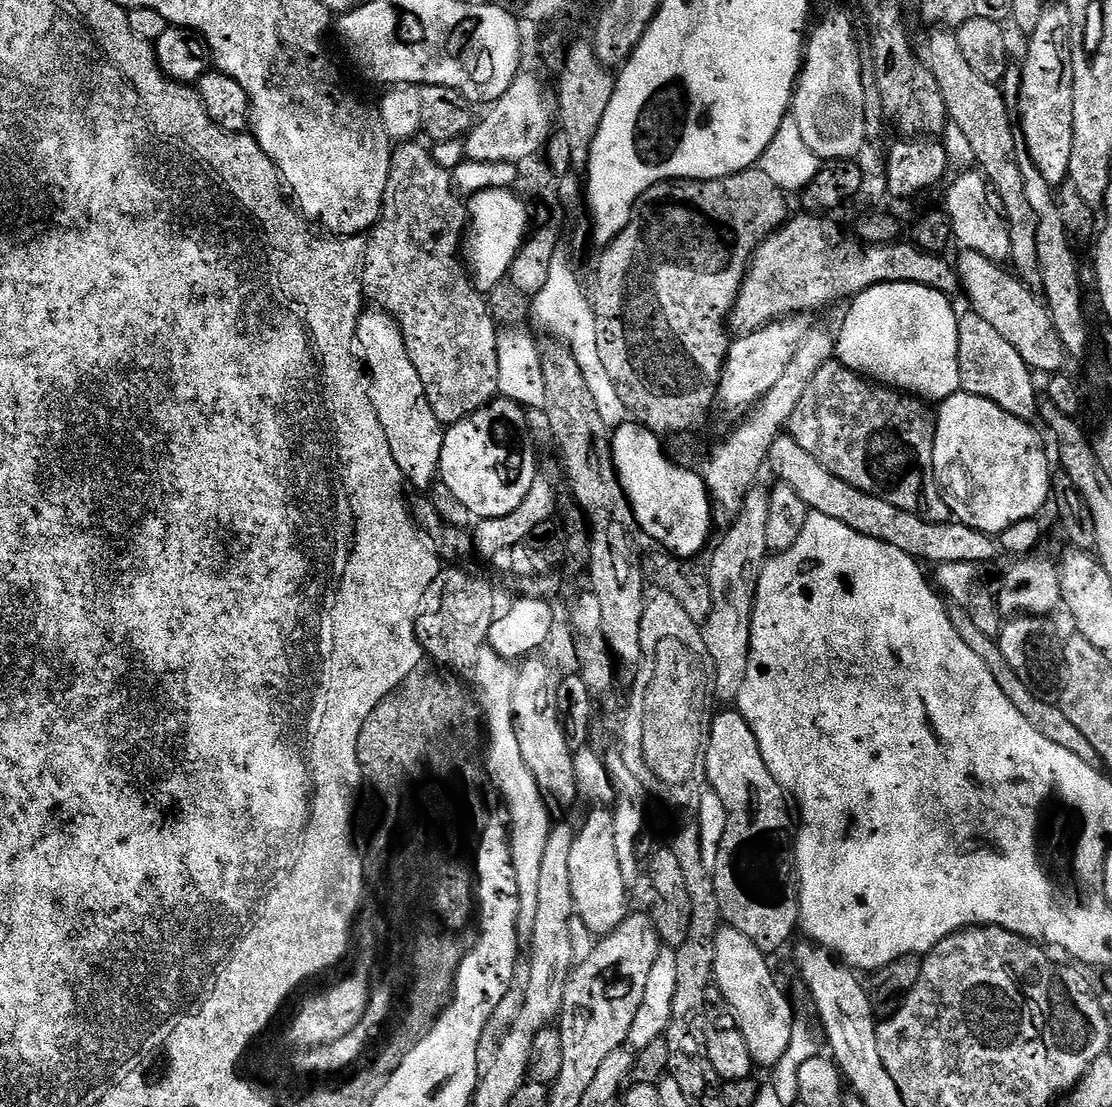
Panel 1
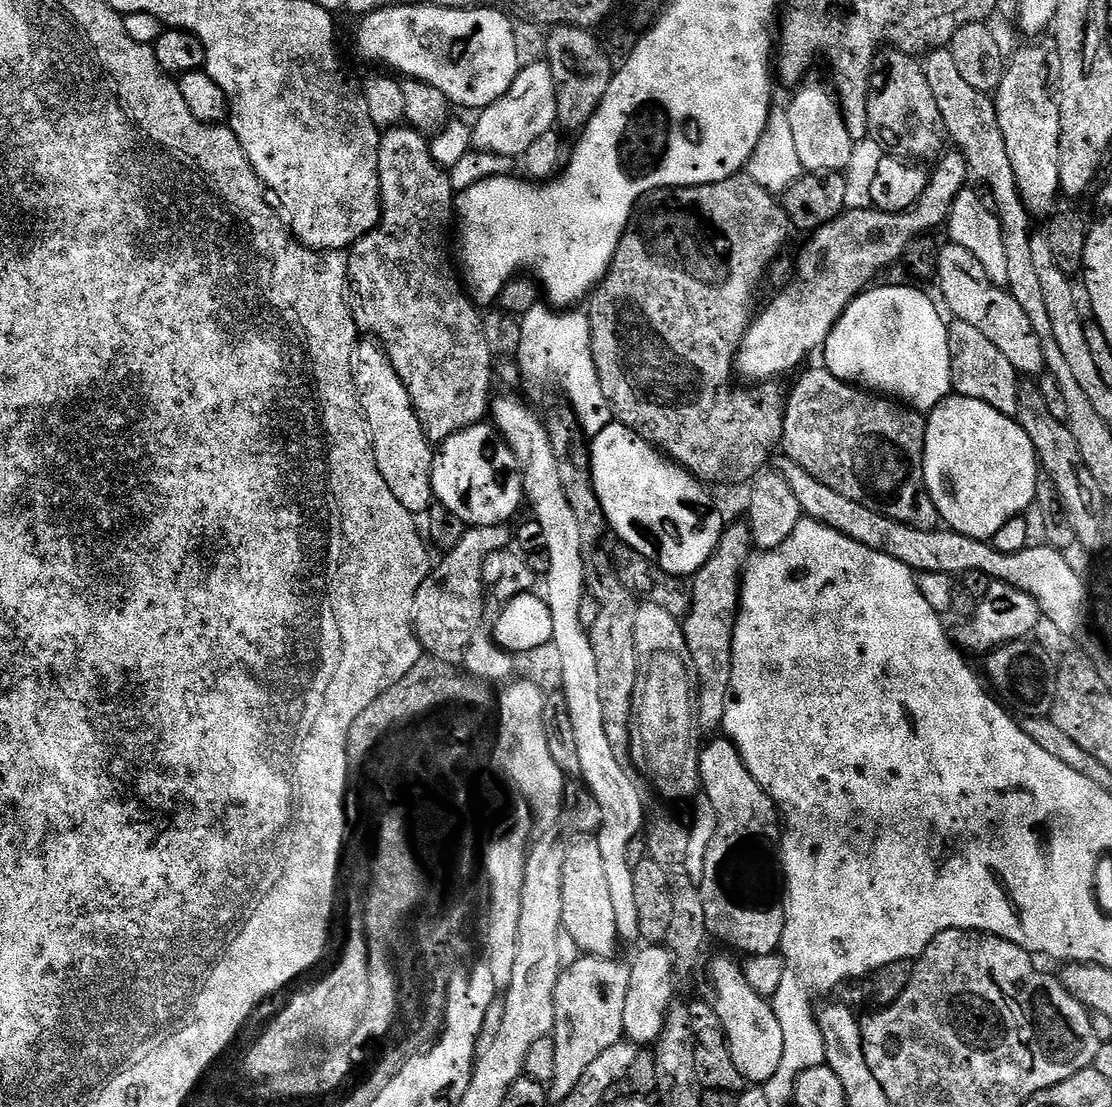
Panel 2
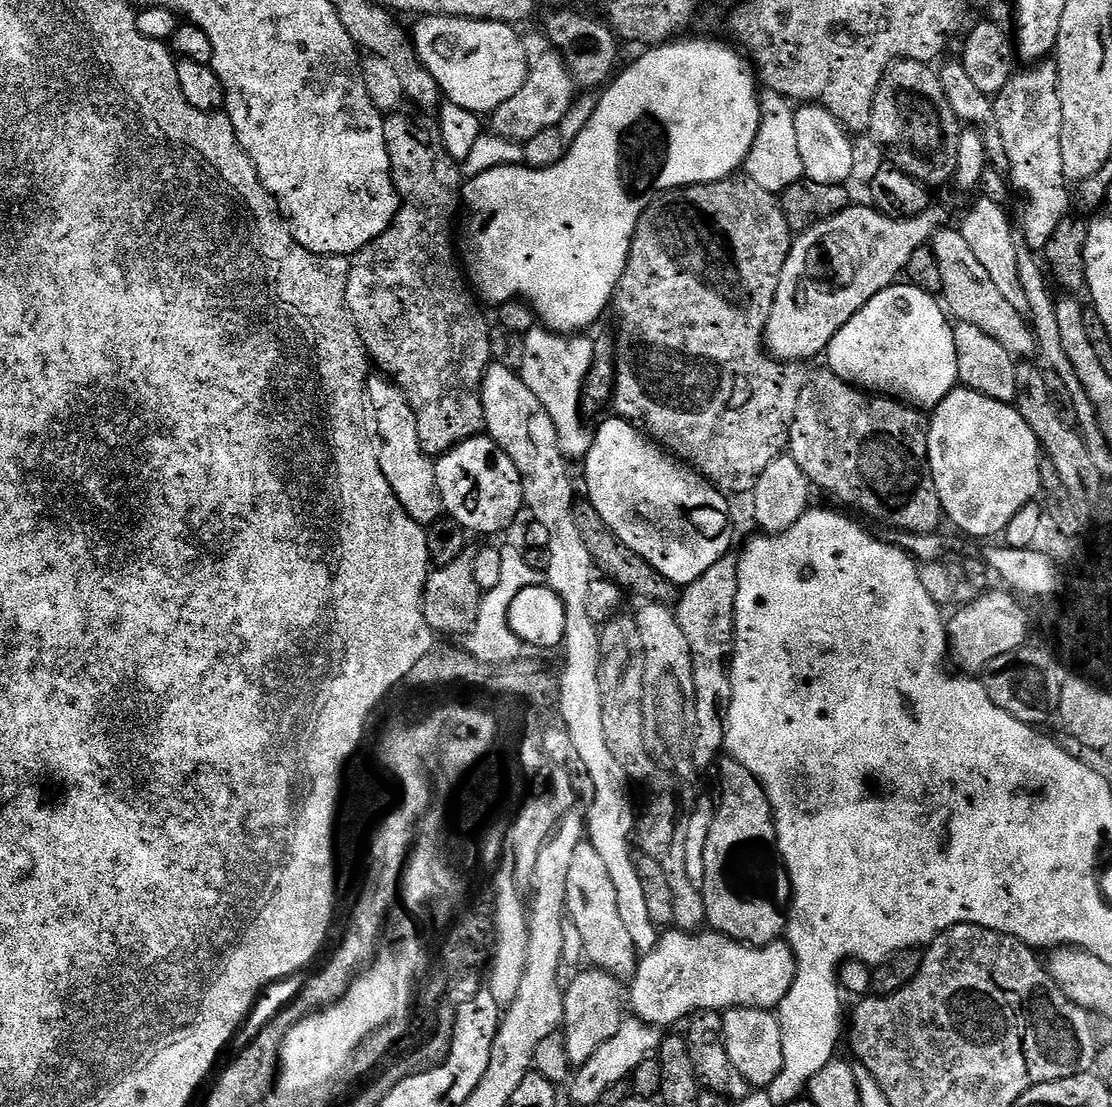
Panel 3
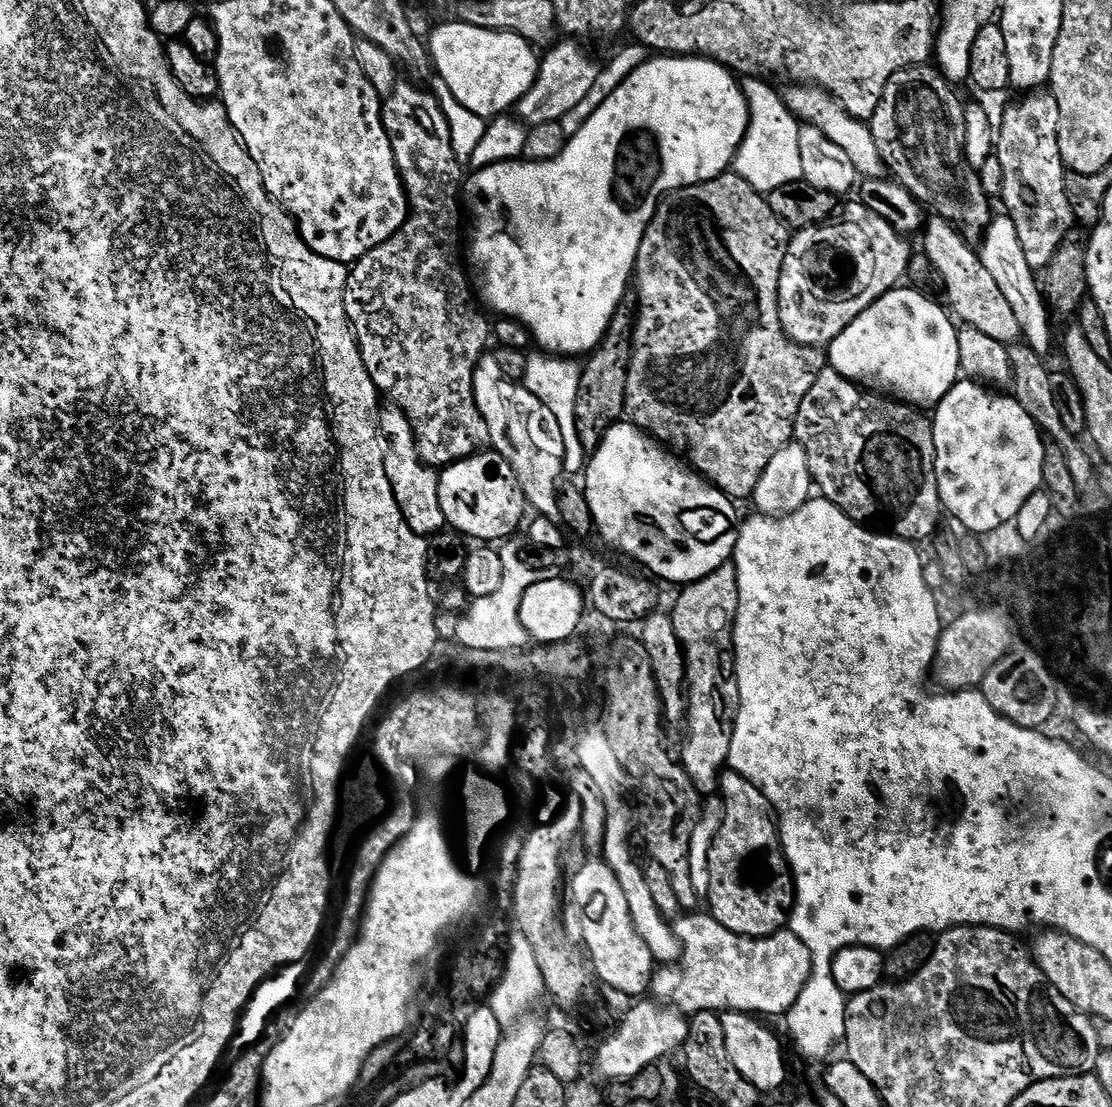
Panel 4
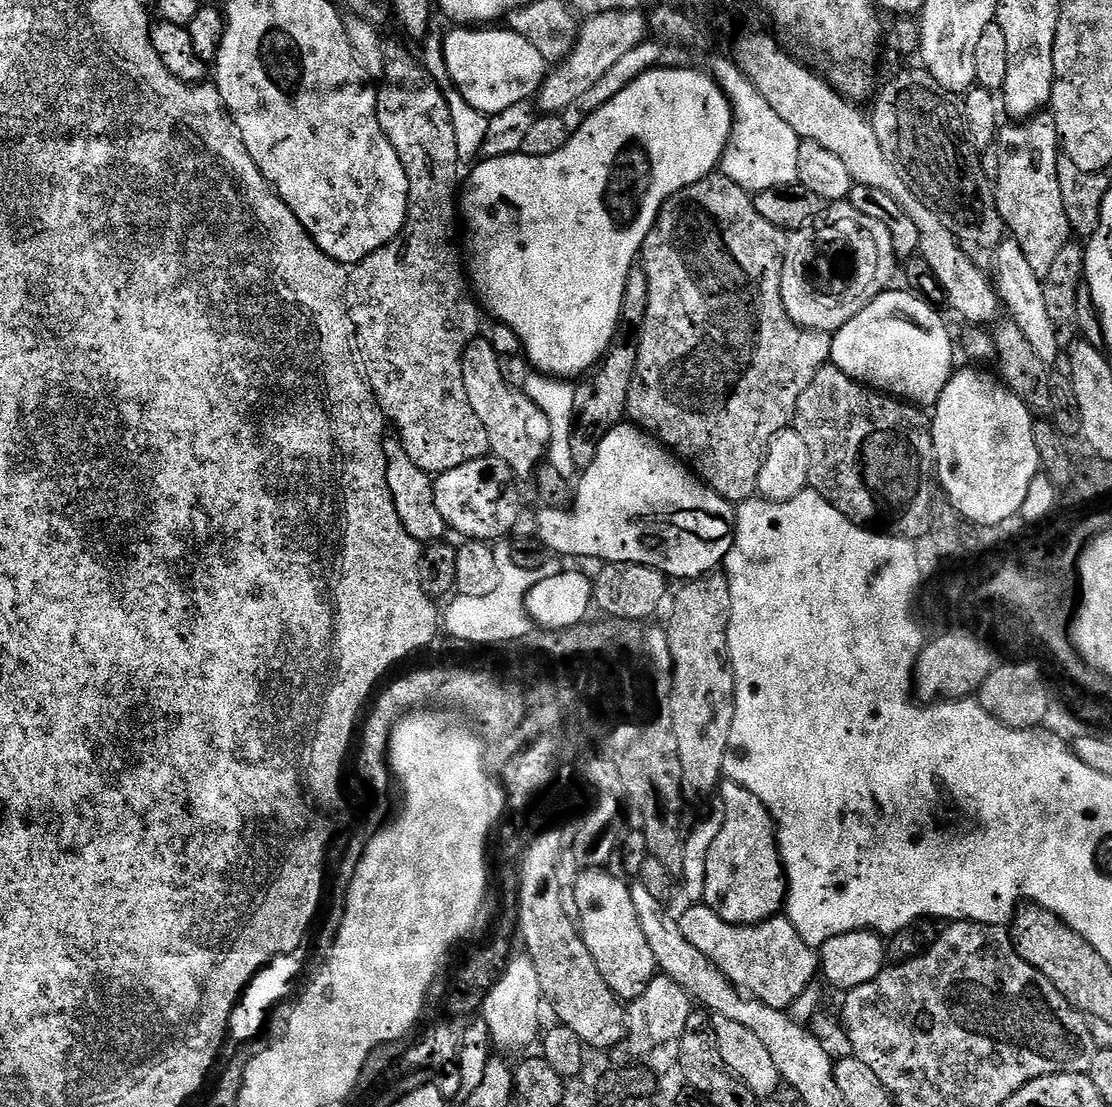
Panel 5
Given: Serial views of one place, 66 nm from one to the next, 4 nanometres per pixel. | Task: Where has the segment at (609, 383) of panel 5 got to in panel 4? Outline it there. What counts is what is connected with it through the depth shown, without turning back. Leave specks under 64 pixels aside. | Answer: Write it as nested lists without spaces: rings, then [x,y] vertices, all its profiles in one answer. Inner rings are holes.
[[[635,295],[625,296],[614,318],[610,318],[610,326],[604,337],[600,339],[600,345],[587,353],[583,361],[577,388],[578,398],[574,402],[574,422],[580,445],[585,453],[595,452],[606,432],[625,419],[626,382],[632,357],[632,329],[637,311]]]

